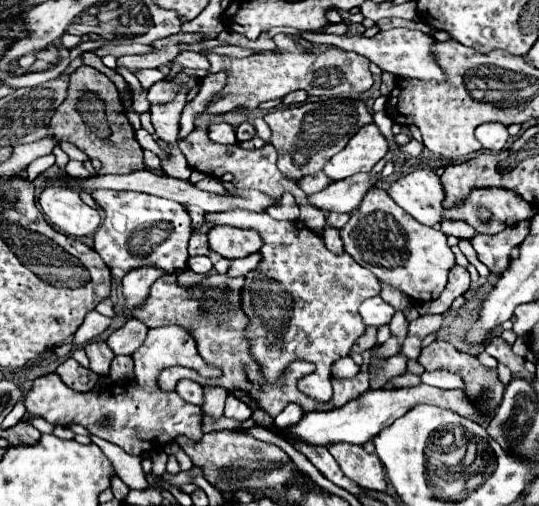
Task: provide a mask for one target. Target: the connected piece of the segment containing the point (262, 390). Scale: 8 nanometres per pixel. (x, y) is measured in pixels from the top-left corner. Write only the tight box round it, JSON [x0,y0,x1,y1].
[136,272,314,418]

